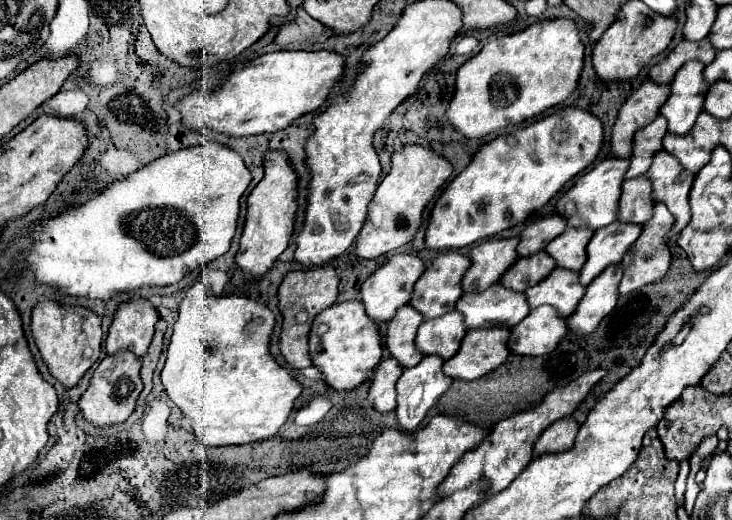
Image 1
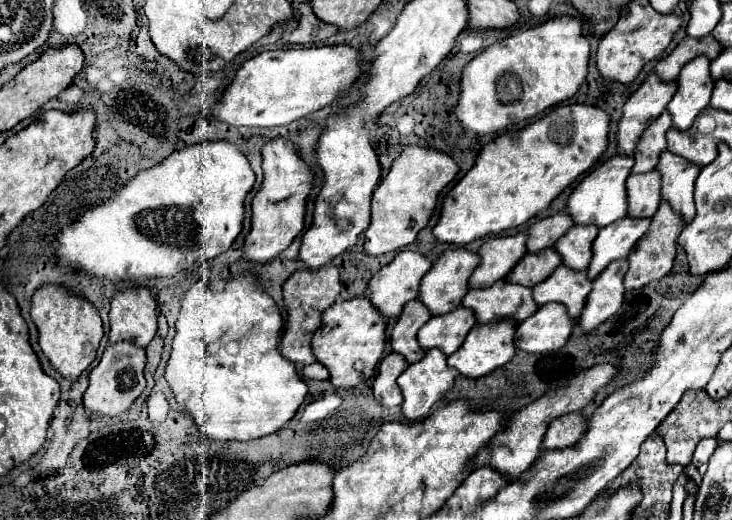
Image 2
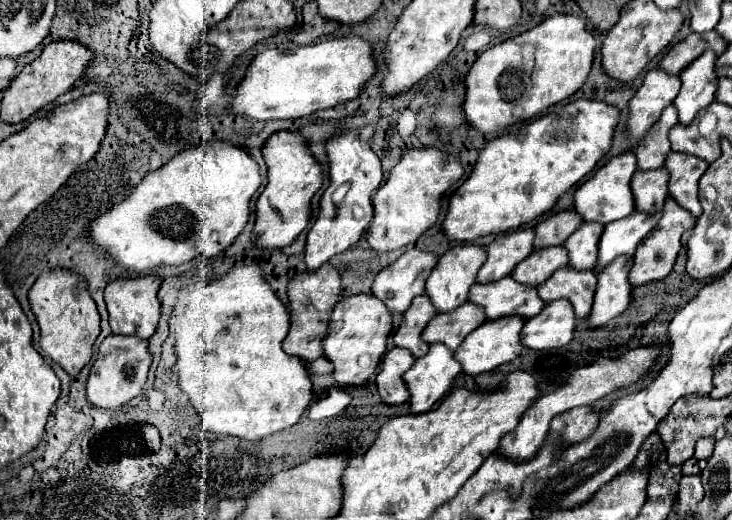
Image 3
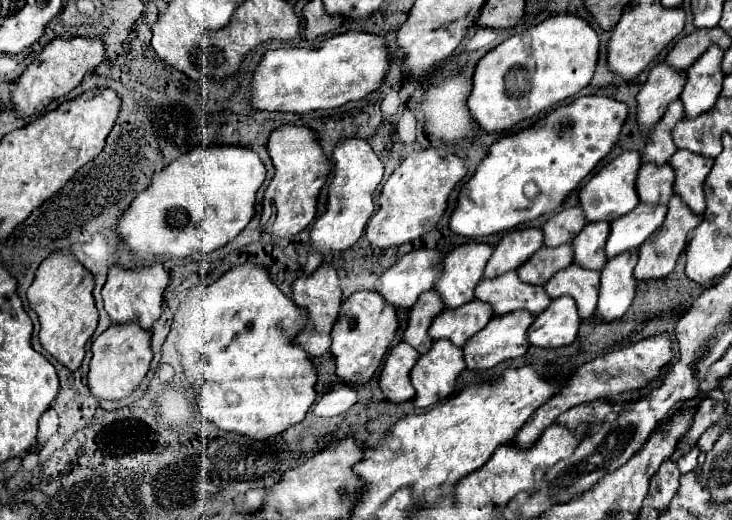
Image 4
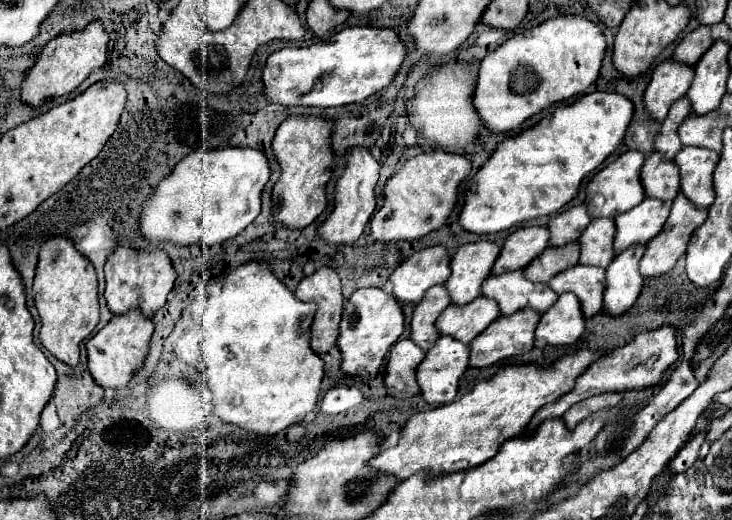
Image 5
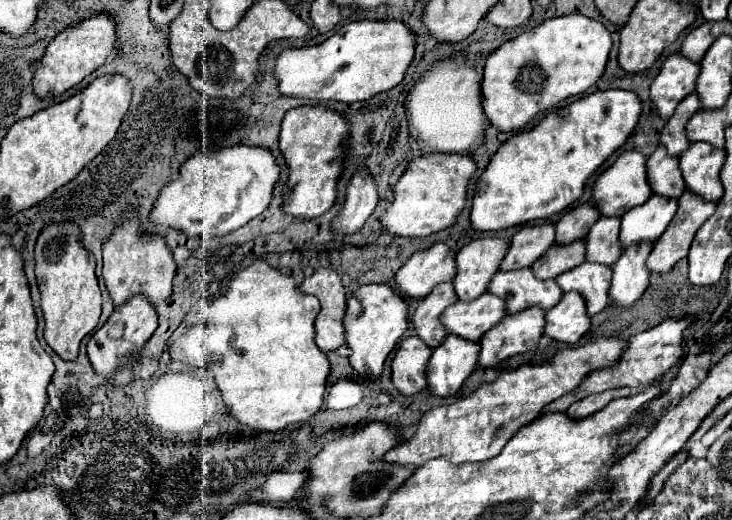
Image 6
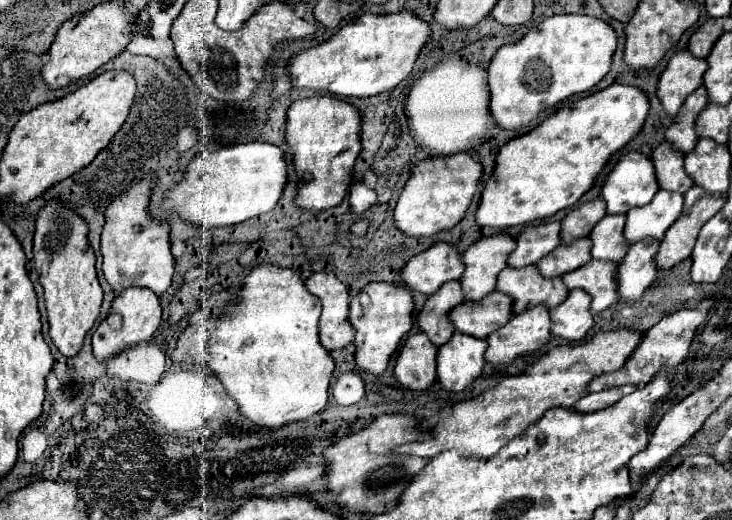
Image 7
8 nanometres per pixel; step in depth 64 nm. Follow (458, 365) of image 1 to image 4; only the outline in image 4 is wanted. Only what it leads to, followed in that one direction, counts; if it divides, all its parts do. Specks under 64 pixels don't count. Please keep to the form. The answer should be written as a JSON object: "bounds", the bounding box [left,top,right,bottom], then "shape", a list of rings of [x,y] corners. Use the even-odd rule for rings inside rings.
{"bounds":[462,310,534,370],"shape":[[[524,310],[510,312],[508,316],[494,316],[480,332],[470,336],[470,340],[466,340],[466,344],[462,346],[466,368],[468,370],[488,370],[488,368],[494,368],[496,364],[500,364],[504,360],[524,356],[528,350],[526,330],[532,322],[534,322],[534,318]]]}

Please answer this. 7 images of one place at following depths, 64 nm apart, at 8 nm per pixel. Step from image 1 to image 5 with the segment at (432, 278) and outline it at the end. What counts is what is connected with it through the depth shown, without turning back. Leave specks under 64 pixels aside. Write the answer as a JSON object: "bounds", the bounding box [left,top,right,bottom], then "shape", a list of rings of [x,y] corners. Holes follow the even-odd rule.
{"bounds":[444,242,500,306],"shape":[[[474,242],[464,244],[456,250],[450,260],[452,274],[444,282],[452,304],[464,306],[480,296],[480,286],[488,278],[488,272],[496,260],[500,248],[494,242]]]}

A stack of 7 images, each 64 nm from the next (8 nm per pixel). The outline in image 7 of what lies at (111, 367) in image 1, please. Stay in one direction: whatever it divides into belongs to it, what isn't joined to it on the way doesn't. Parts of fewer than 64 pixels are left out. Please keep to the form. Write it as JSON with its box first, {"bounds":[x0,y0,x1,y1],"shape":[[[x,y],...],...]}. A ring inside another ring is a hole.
{"bounds":[92,288,162,362],"shape":[[[128,288],[120,296],[114,298],[114,304],[108,316],[110,318],[106,318],[98,326],[98,330],[92,334],[92,352],[98,362],[108,362],[120,352],[134,348],[142,342],[148,342],[154,336],[154,332],[160,328],[162,308],[160,308],[158,296],[150,292],[148,288]]]}

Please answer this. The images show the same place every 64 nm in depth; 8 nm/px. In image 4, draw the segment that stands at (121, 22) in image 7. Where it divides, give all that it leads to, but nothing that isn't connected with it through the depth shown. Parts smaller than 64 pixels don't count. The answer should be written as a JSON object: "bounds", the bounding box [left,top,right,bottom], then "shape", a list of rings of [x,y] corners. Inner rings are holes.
{"bounds":[12,38,104,118],"shape":[[[56,38],[46,44],[40,56],[22,72],[12,92],[12,104],[18,118],[28,118],[44,110],[52,100],[72,92],[84,74],[104,60],[104,46],[98,38]]]}

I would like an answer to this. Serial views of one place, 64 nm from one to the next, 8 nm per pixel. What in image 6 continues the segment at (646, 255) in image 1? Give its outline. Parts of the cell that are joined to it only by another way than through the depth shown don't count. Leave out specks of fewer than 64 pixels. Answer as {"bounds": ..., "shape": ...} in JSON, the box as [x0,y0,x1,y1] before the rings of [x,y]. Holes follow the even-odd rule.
{"bounds":[646,192,716,272],"shape":[[[684,192],[678,198],[678,210],[672,224],[664,230],[664,236],[656,240],[646,266],[650,272],[668,272],[678,260],[688,256],[696,230],[712,216],[716,204],[704,202],[692,192]]]}

